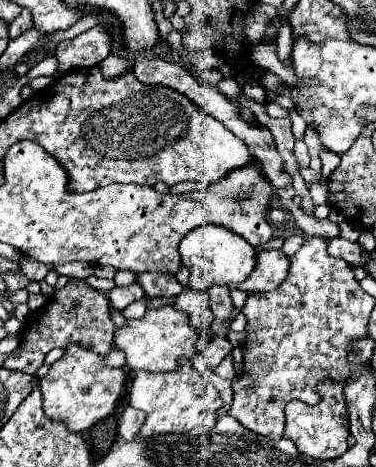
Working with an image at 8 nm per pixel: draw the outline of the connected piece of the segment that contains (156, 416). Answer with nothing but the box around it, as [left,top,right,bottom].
[129,361,223,439]

